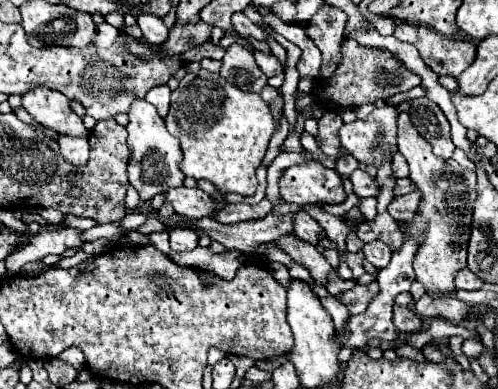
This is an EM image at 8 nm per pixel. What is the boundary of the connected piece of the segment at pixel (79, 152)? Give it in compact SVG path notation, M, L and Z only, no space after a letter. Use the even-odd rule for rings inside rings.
M59 134L59 146L61 146L61 154L65 160L69 160L75 166L83 166L89 158L89 142L87 136L83 138L71 138L65 134Z

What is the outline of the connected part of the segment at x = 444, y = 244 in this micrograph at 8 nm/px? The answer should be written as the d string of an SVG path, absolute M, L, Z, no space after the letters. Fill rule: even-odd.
M405 112L399 114L397 122L397 148L409 164L409 180L421 192L419 210L413 222L407 224L409 236L423 236L413 260L417 280L431 296L453 296L455 274L467 266L467 242L471 234L471 210L477 198L477 174L475 170L461 168L457 162L437 158L431 152L431 146L427 146L427 140L417 134Z

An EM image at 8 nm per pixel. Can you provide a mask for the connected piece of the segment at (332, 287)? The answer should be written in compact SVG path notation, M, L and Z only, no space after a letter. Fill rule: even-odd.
M331 272L331 274L329 274L329 282L327 282L327 292L329 292L331 296L335 296L335 294L339 294L339 292L351 290L355 284L357 284L357 280L341 280L341 276L339 276L337 272Z

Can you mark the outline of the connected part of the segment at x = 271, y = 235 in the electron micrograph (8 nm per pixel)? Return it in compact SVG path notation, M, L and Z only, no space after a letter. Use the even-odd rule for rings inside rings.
M269 214L263 220L251 220L251 222L239 222L239 224L221 224L215 218L203 218L203 220L191 220L189 228L193 228L197 234L207 234L211 240L221 242L227 250L239 250L243 254L253 254L257 246L275 242L283 234L293 232L293 218L295 214Z

